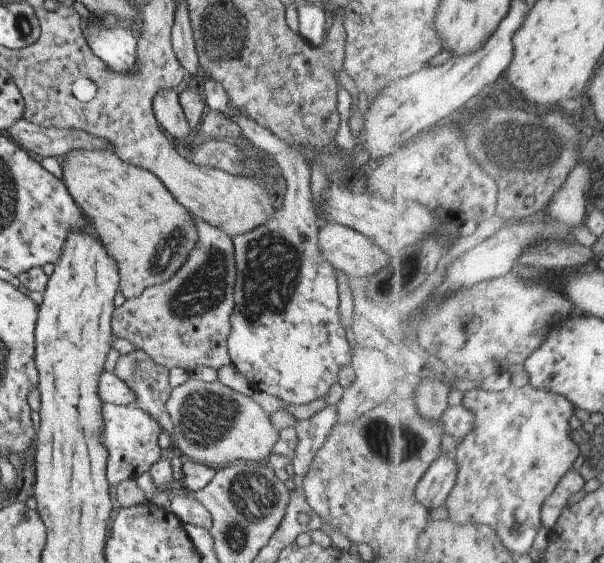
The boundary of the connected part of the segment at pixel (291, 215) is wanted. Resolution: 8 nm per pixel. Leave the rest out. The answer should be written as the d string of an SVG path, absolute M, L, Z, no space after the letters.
M201 78L197 85L206 110L228 114L228 118L240 128L241 136L263 156L270 156L280 169L285 191L282 207L272 212L268 222L232 237L234 254L234 287L232 312L228 316L230 333L227 338L227 354L231 366L242 374L252 390L276 397L286 404L305 405L326 396L328 388L337 382L339 370L351 362L354 356L346 341L345 326L338 315L338 292L333 266L320 254L316 236L318 218L314 214L310 197L307 157L309 153L298 144L286 144L256 124L252 118L238 114L230 108L224 88L212 80Z

